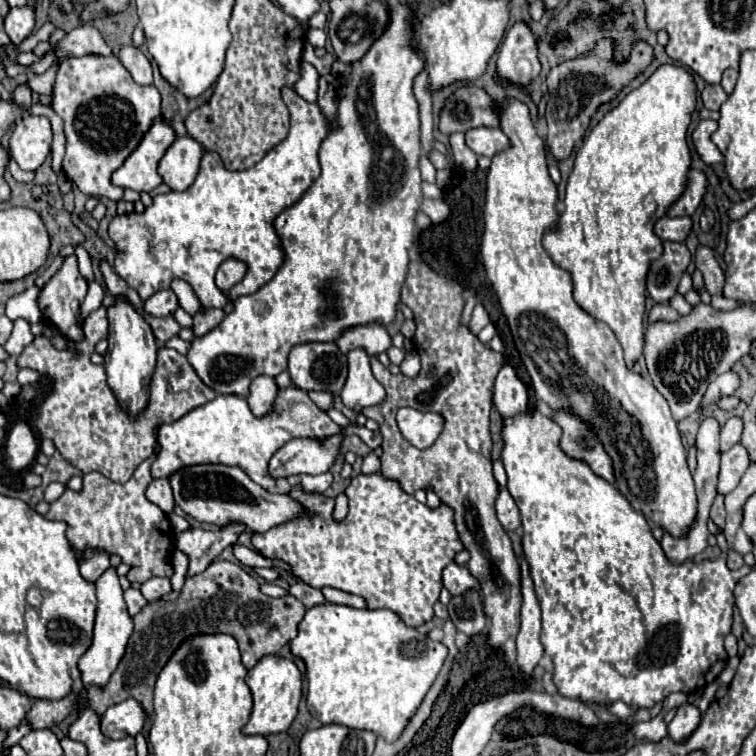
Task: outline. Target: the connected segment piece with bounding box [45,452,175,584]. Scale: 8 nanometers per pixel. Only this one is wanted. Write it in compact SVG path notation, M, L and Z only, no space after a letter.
M155 452L135 470L131 480L125 484L111 482L99 472L85 474L83 490L75 492L67 488L45 514L47 520L67 522L67 540L71 542L77 556L81 556L85 550L103 550L107 556L117 554L123 564L131 566L127 578L137 576L139 584L151 576L173 576L169 548L175 548L175 538L171 534L175 530L167 514L145 498L145 488L153 480L149 474L153 458Z

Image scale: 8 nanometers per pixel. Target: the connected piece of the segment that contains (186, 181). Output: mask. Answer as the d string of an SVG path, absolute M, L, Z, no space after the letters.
M191 136L177 138L159 162L159 174L171 190L187 190L199 170L203 148Z

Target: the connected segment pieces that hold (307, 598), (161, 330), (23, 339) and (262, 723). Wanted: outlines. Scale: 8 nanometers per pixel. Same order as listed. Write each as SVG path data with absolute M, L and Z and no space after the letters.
M293 582L289 586L289 594L299 598L307 608L313 608L313 606L325 602L325 596L321 594L321 590L315 590L315 588L311 588L311 586L303 584L303 582Z
M147 316L149 326L153 328L153 334L157 338L157 342L165 344L167 340L171 340L173 336L177 336L177 332L181 330L181 326L175 322L173 316L167 318L155 318L155 316Z
M15 320L13 322L13 332L9 334L9 340L3 344L5 352L11 356L19 356L21 350L33 340L33 332L31 332L31 324L27 320Z
M265 656L259 660L257 666L253 666L249 670L247 686L251 688L251 694L253 694L253 712L251 712L249 722L243 728L243 734L269 736L269 734L287 732L291 722L297 716L297 706L299 706L299 700L303 694L299 668L287 658Z

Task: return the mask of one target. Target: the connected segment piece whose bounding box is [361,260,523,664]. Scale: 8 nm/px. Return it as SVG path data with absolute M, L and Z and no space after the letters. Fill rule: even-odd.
M411 260L409 274L401 290L401 302L407 304L415 316L417 330L413 340L417 338L415 348L421 356L421 372L415 378L377 376L387 392L387 398L373 408L363 408L361 414L373 418L383 434L383 476L399 480L401 488L409 494L417 488L431 488L443 504L453 508L459 540L471 554L467 568L481 584L485 614L491 618L489 644L499 648L507 664L513 664L515 638L521 624L521 574L511 540L495 514L499 486L491 472L489 436L493 380L501 368L503 356L491 352L489 346L479 342L479 338L469 332L469 326L461 322L465 298L457 276L439 274L425 262ZM403 406L421 412L433 410L443 416L445 426L431 448L419 450L403 438L395 422L395 414Z

